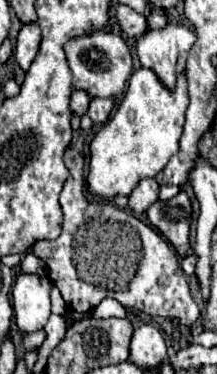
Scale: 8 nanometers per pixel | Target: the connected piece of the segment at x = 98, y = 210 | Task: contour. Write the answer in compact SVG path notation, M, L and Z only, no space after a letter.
M75 149L65 151L65 165L69 169L69 179L65 181L59 197L65 215L63 231L55 241L37 241L33 245L33 253L47 263L49 279L61 291L67 307L75 313L91 313L105 297L111 297L117 299L125 309L145 311L153 317L177 319L183 325L195 323L199 317L197 305L191 299L189 285L183 279L183 271L175 259L175 253L169 249L165 239L149 225L145 225L131 213L115 207L113 203L107 203L103 199L89 199L85 193L85 179L83 179L85 159Z

